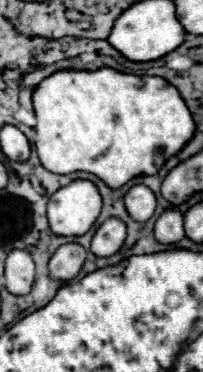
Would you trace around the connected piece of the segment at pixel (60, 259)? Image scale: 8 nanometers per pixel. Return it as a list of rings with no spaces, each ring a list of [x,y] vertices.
[[[66,243],[66,245],[58,247],[58,251],[52,255],[48,269],[50,269],[50,275],[54,279],[70,281],[78,275],[84,261],[86,261],[84,247],[78,243]]]

